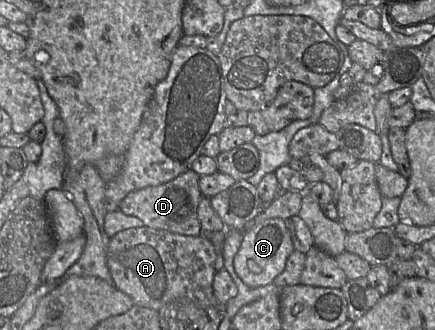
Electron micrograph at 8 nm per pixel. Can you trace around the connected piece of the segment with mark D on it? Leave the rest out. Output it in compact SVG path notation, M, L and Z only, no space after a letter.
M189 169L169 182L132 191L120 202L118 209L126 215L139 218L150 228L181 235L201 235L201 224L197 213L202 198L198 184L199 177L196 172Z

